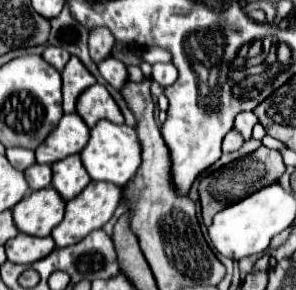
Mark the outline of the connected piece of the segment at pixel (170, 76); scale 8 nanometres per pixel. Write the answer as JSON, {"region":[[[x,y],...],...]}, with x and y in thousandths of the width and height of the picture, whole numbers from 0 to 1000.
{"region":[[[534,214],[534,221],[520,221],[514,228],[514,269],[541,290],[541,297],[574,297],[574,290],[588,290],[595,283],[595,234],[588,234],[588,221],[547,221],[547,214]]]}

